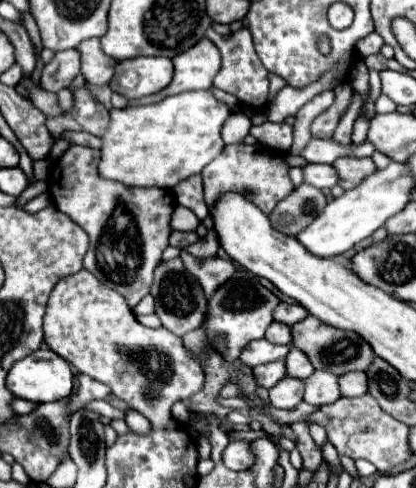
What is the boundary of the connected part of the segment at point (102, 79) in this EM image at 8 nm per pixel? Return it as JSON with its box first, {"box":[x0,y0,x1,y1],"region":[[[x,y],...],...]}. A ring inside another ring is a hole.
{"box":[78,39,116,85],"region":[[[88,39],[78,45],[82,55],[82,75],[90,85],[108,85],[114,77],[116,59],[108,57],[100,49],[100,39]]]}

